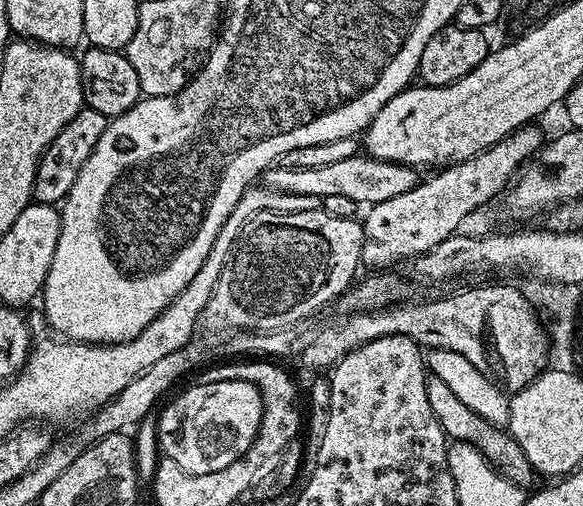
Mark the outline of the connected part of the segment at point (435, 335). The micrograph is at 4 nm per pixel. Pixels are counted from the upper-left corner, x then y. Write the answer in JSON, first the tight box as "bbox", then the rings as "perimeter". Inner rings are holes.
{"bbox":[301,286,549,392],"perimeter":[[[473,286],[470,290],[461,290],[458,294],[449,294],[446,298],[437,298],[434,302],[412,302],[406,301],[404,304],[391,306],[383,310],[362,313],[360,316],[345,316],[338,326],[333,326],[330,330],[321,330],[305,346],[301,358],[309,366],[314,366],[315,371],[321,372],[326,368],[337,365],[337,361],[347,352],[367,344],[371,340],[379,340],[379,336],[407,336],[415,340],[422,348],[432,348],[434,350],[450,350],[459,352],[459,356],[467,356],[483,376],[493,378],[493,358],[497,361],[497,374],[500,385],[506,391],[516,392],[532,382],[538,374],[546,369],[546,354],[549,350],[547,341],[547,330],[541,327],[541,322],[537,319],[537,314],[533,311],[531,303],[525,299],[525,294],[521,290],[516,290],[513,286]]]}

